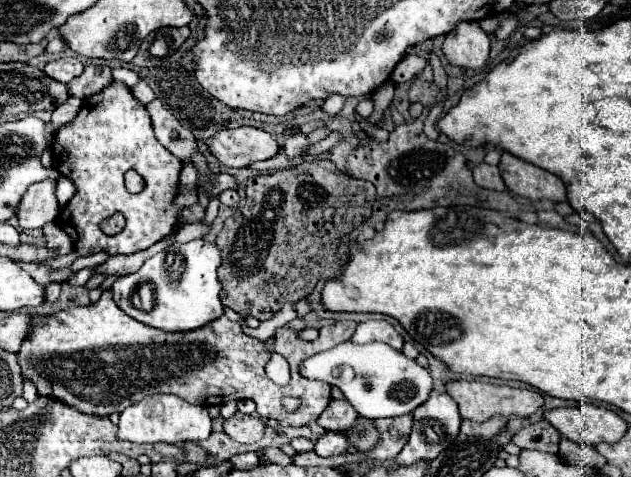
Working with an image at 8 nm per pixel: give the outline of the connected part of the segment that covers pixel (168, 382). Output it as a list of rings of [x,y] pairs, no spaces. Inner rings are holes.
[[[104,291],[98,303],[92,303],[88,307],[70,307],[68,311],[60,311],[50,317],[38,317],[34,321],[34,329],[30,331],[30,337],[22,341],[22,349],[16,353],[22,377],[30,379],[36,385],[36,391],[40,397],[54,397],[56,401],[62,401],[80,413],[86,415],[112,415],[122,413],[126,407],[142,401],[146,395],[154,393],[172,393],[188,403],[196,405],[222,405],[226,401],[240,401],[240,399],[252,399],[258,407],[258,415],[262,419],[276,419],[286,421],[294,427],[308,425],[310,421],[318,419],[320,413],[330,403],[330,385],[326,381],[310,381],[300,375],[300,363],[320,351],[332,349],[344,341],[350,341],[354,335],[356,323],[354,321],[336,321],[334,325],[322,327],[320,337],[316,341],[302,341],[298,335],[286,327],[276,331],[276,343],[274,353],[280,353],[288,363],[292,371],[292,379],[288,385],[276,385],[266,377],[266,363],[270,361],[270,351],[264,349],[264,343],[246,335],[240,327],[240,323],[230,321],[226,315],[222,315],[218,321],[212,321],[204,325],[202,329],[188,331],[188,333],[166,333],[148,325],[142,325],[122,313],[118,305],[112,301],[110,291]],[[284,395],[294,395],[302,399],[302,407],[296,413],[288,413],[280,399]]]

